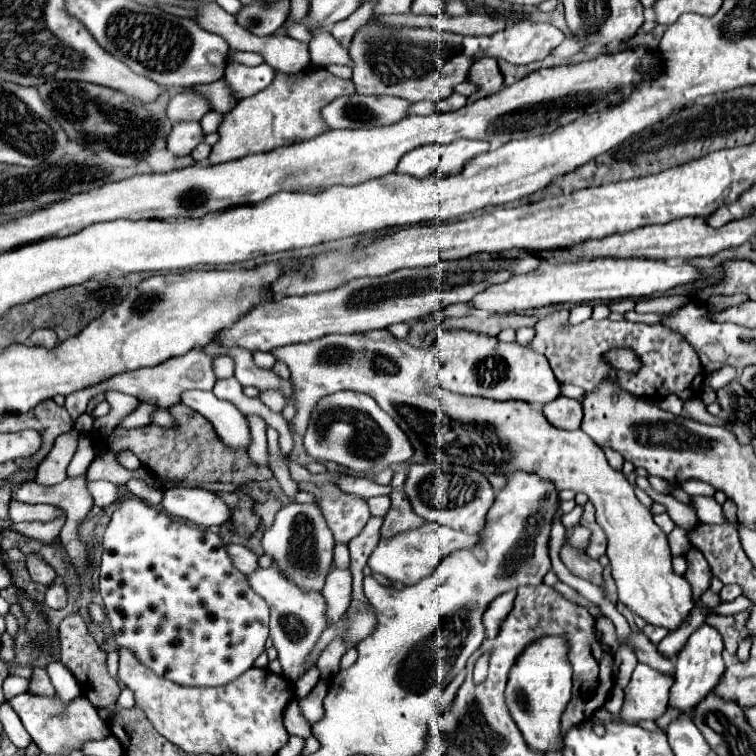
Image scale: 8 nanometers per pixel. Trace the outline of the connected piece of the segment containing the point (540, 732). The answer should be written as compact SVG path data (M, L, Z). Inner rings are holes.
M542 638L528 646L510 670L506 702L532 750L554 752L564 746L560 740L560 716L572 698L572 666L566 658L566 648L568 644L562 638Z

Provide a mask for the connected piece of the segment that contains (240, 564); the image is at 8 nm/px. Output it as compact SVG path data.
M226 544L226 552L232 560L232 564L242 572L242 574L250 574L252 570L258 568L258 556L248 550L242 544Z

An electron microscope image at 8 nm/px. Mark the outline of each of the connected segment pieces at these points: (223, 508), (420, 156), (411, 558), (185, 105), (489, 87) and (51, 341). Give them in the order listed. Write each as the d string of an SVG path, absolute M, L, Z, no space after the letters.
M170 488L164 492L160 506L164 512L202 528L220 526L230 518L230 508L214 492L200 488Z
M454 140L450 144L428 144L412 150L398 164L400 174L426 178L430 174L458 174L468 160L488 152L490 144L480 140Z
M426 522L422 528L408 530L400 536L388 538L388 540L380 540L380 544L376 546L376 550L372 552L372 556L368 560L368 566L372 568L372 572L386 576L390 582L402 582L402 584L410 586L410 584L420 582L422 578L426 578L444 556L448 556L460 548L468 548L476 540L478 538L472 534L458 532L458 530L452 530L442 524Z
M190 90L172 96L166 108L166 116L172 124L186 122L186 120L198 122L206 112L208 112L208 106L204 106L204 98L200 98L198 94L192 94Z
M480 58L474 62L474 66L470 68L470 82L474 82L476 86L480 86L480 92L470 96L468 100L476 100L476 98L486 98L488 94L496 94L502 84L504 84L504 78L498 70L498 62L494 58Z
M40 328L40 330L34 330L34 332L30 334L28 344L50 348L50 346L56 346L56 344L58 344L58 336L56 336L56 332L50 330L50 328Z

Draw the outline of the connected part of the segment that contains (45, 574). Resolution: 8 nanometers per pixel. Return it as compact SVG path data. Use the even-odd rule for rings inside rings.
M26 554L26 568L30 572L30 578L38 584L52 584L56 578L56 572L52 570L52 566L38 554Z

